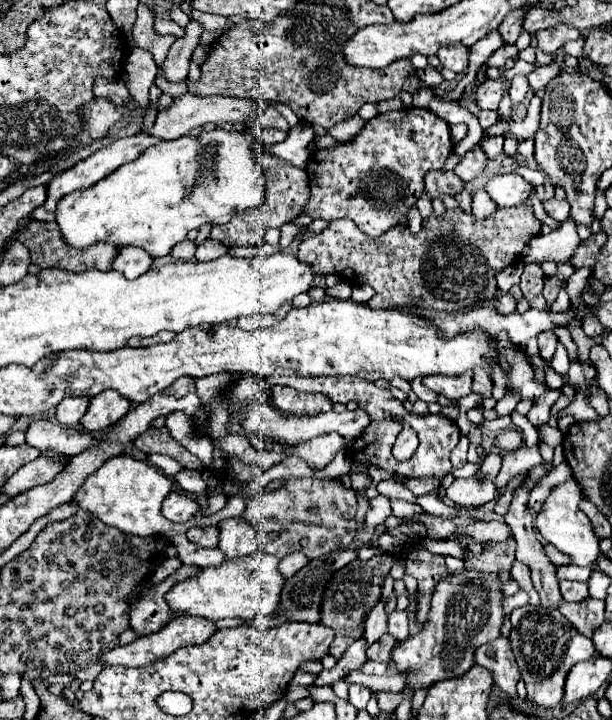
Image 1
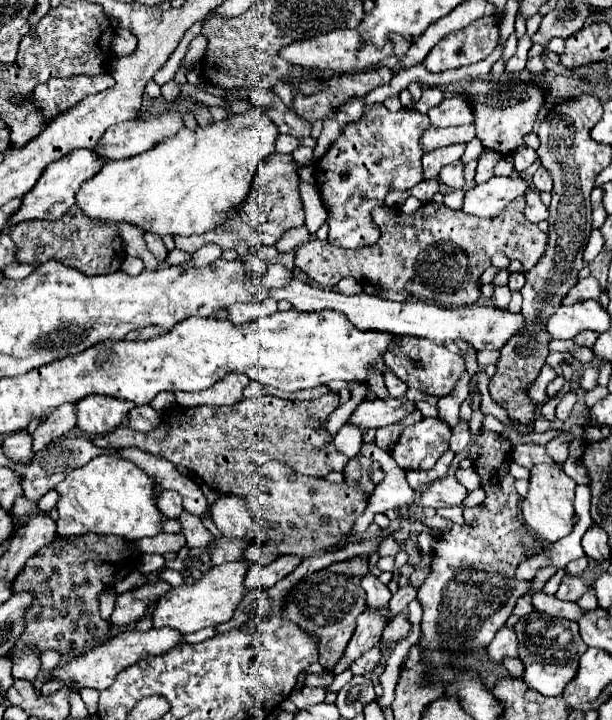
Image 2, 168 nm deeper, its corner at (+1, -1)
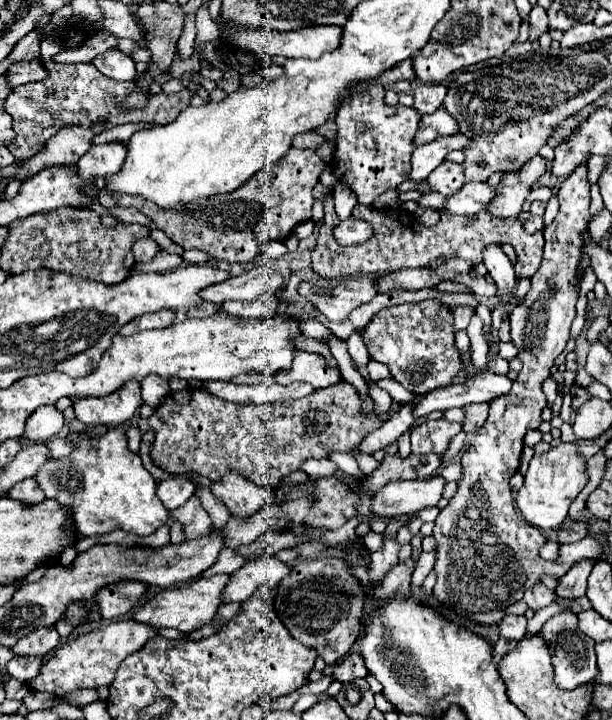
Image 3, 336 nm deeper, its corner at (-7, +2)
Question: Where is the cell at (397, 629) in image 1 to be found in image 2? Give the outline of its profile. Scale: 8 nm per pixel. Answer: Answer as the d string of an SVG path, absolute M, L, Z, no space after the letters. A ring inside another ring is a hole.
M410 584L408 586L404 586L404 588L400 588L394 596L392 596L392 600L390 600L390 618L394 618L394 616L398 616L400 612L404 612L406 608L408 608L408 602L412 602L416 598L416 588L412 588Z

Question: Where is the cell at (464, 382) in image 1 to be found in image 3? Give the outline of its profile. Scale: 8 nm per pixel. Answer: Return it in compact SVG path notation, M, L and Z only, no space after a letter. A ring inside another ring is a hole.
M436 299L380 309L362 329L362 337L370 357L384 363L392 379L414 395L450 385L460 369L460 351L454 343L454 315L448 307L446 311L438 311Z

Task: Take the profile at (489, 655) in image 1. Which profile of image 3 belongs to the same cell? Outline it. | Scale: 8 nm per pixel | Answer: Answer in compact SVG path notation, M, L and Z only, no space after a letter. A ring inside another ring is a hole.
M506 615L500 623L500 635L506 639L524 639L526 617L524 615Z

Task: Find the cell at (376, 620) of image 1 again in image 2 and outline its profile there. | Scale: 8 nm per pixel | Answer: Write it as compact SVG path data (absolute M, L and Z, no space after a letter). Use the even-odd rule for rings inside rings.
M366 574L362 578L362 588L366 590L366 596L368 596L368 608L372 610L382 610L388 606L388 600L390 600L390 590L386 584L382 584L374 574Z

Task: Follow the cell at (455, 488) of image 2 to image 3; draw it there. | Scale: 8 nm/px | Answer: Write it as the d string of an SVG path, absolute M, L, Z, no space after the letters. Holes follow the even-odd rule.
M434 475L418 481L394 481L378 489L370 499L370 513L378 517L392 517L400 513L416 513L426 507L434 507L442 499L444 479Z

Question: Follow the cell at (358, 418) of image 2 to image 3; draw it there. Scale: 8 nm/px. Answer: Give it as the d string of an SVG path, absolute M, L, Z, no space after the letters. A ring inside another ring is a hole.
M480 373L474 379L468 379L460 385L440 387L438 391L430 391L426 395L416 397L414 415L424 417L432 411L446 411L452 407L464 407L470 403L490 403L492 399L506 395L510 391L510 377L508 375L494 375L494 373Z

